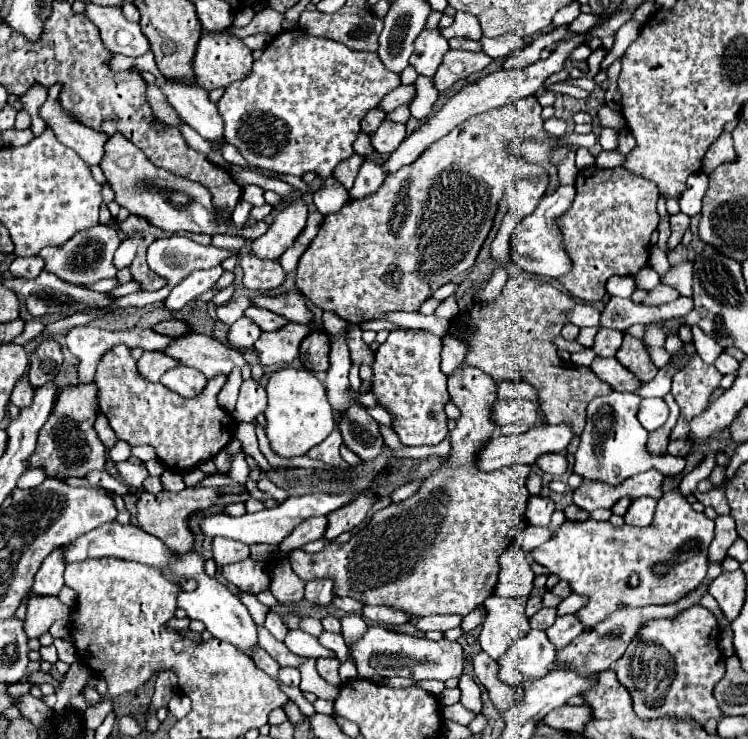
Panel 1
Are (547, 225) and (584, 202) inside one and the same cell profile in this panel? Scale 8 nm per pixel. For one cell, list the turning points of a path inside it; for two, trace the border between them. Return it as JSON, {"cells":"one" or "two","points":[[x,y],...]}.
{"cells":"two","points":[[558,279],[572,273],[573,269],[573,261],[564,245],[564,236],[559,228],[558,219],[571,209],[576,196],[575,185]]}

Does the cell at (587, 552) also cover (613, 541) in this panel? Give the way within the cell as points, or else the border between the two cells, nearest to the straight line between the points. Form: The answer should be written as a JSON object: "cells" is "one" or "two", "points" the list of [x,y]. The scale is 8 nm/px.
{"cells":"one","points":[[599,545]]}

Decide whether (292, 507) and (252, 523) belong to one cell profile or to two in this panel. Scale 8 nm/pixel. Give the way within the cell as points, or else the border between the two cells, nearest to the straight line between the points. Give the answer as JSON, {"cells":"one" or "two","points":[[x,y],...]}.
{"cells":"one","points":[[254,526]]}

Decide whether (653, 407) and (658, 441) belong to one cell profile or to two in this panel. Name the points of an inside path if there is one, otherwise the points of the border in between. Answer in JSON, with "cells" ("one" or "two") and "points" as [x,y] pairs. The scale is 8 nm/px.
{"cells":"two","points":[[650,433],[659,430],[659,428],[665,425],[669,418],[669,406],[663,398]]}

